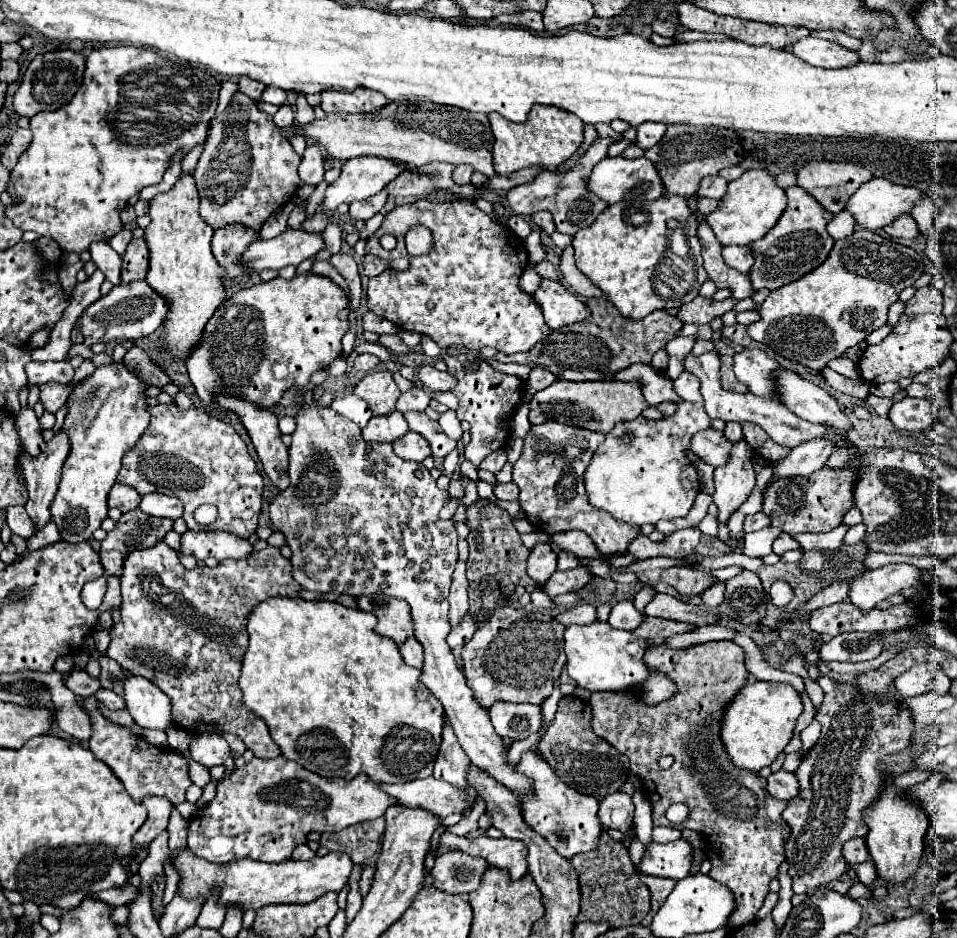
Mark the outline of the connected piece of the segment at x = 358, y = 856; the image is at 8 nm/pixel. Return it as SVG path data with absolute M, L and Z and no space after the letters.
M384 817L368 821L364 825L354 825L340 833L322 833L320 845L328 851L344 851L354 863L364 863L378 849L378 841L384 833Z

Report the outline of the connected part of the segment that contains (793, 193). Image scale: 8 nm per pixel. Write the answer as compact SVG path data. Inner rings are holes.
M790 187L786 189L786 195L788 195L788 207L778 219L778 223L760 241L754 241L750 245L756 263L748 275L752 279L754 289L774 291L792 281L798 281L800 277L804 277L806 273L822 265L834 245L834 239L826 231L826 225L830 223L832 213L828 213L802 187Z

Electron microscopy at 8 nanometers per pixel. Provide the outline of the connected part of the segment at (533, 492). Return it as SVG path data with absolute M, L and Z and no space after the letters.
M558 421L532 425L524 437L524 451L514 463L512 475L514 483L520 487L520 505L534 529L548 535L572 529L584 531L594 541L596 549L600 549L600 553L620 555L626 553L628 543L640 535L640 527L616 521L606 511L592 507L584 489L584 471L602 441L604 435L600 433L562 425Z

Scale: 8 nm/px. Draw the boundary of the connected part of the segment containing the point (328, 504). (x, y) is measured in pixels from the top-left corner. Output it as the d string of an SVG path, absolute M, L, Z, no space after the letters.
M306 389L306 391L300 391L298 393L298 399L300 399L300 411L296 415L296 431L292 433L292 445L290 445L290 487L282 493L278 493L274 497L274 501L270 503L270 519L274 521L274 527L278 531L282 531L286 535L286 541L292 549L292 575L294 579L308 591L320 591L320 593L326 593L326 591L334 591L338 595L346 593L346 595L352 595L352 597L360 597L360 595L372 595L372 593L386 593L386 595L394 595L394 597L402 597L404 601L408 601L410 605L410 613L412 613L412 623L414 623L414 635L416 639L422 643L424 647L424 665L422 665L422 675L420 675L420 681L424 683L424 687L428 687L434 697L442 703L444 707L444 713L446 713L446 719L452 723L454 727L454 733L462 745L462 749L466 751L466 755L470 757L470 761L474 765L478 765L480 769L484 769L492 779L496 779L498 783L502 783L504 787L508 787L512 793L516 795L530 795L534 793L534 785L532 785L532 779L526 777L524 773L520 773L516 769L516 765L510 765L508 763L508 753L506 753L506 747L502 743L502 737L494 731L492 723L490 723L490 715L488 711L480 709L480 705L476 705L476 701L472 701L472 691L470 687L466 685L464 681L464 673L458 669L456 661L454 661L454 655L446 643L446 637L450 633L450 621L448 621L448 585L452 583L452 569L456 567L456 561L458 561L458 533L456 533L456 523L452 519L448 521L442 521L438 517L440 509L446 505L446 499L450 497L448 491L442 491L438 489L436 481L430 477L430 471L422 465L422 463L414 463L414 461L406 461L406 459L400 459L392 445L372 445L372 443L366 443L360 435L360 427L354 425L352 421L344 419L342 415L338 415L332 407L320 407L314 397L312 397L312 391Z

